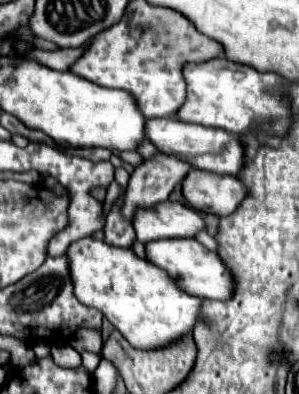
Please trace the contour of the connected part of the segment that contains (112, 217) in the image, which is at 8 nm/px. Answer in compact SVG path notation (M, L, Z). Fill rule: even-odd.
M124 194L115 202L107 215L107 225L105 225L105 241L115 245L115 247L131 247L135 241L135 231L131 221L127 221L120 213L123 204Z

